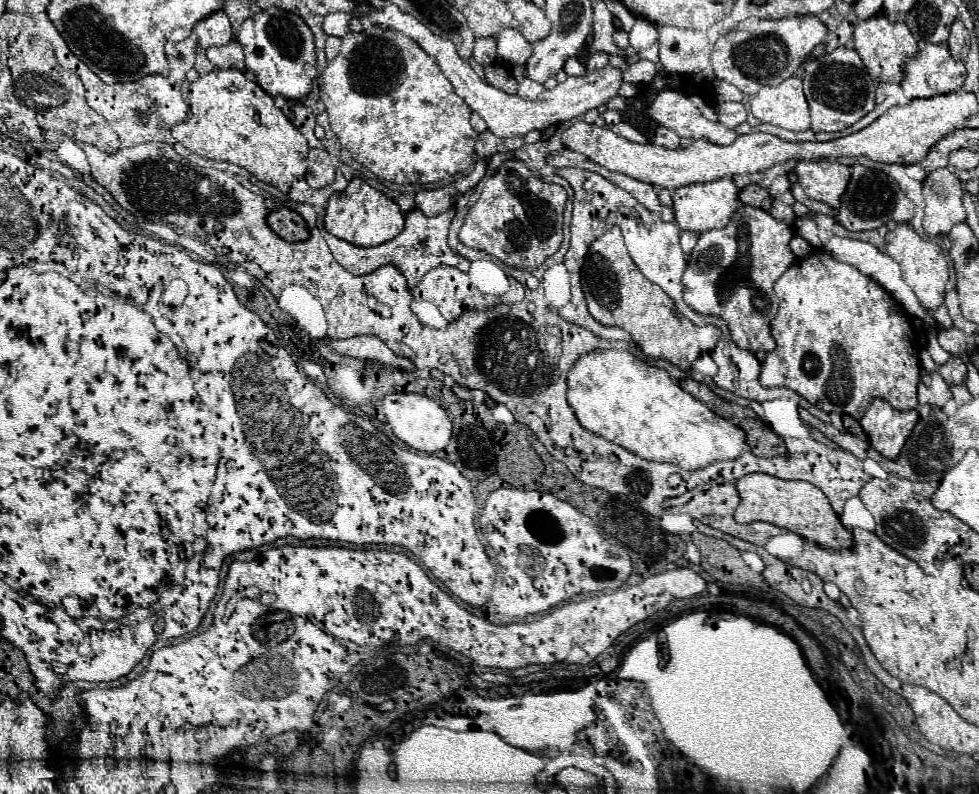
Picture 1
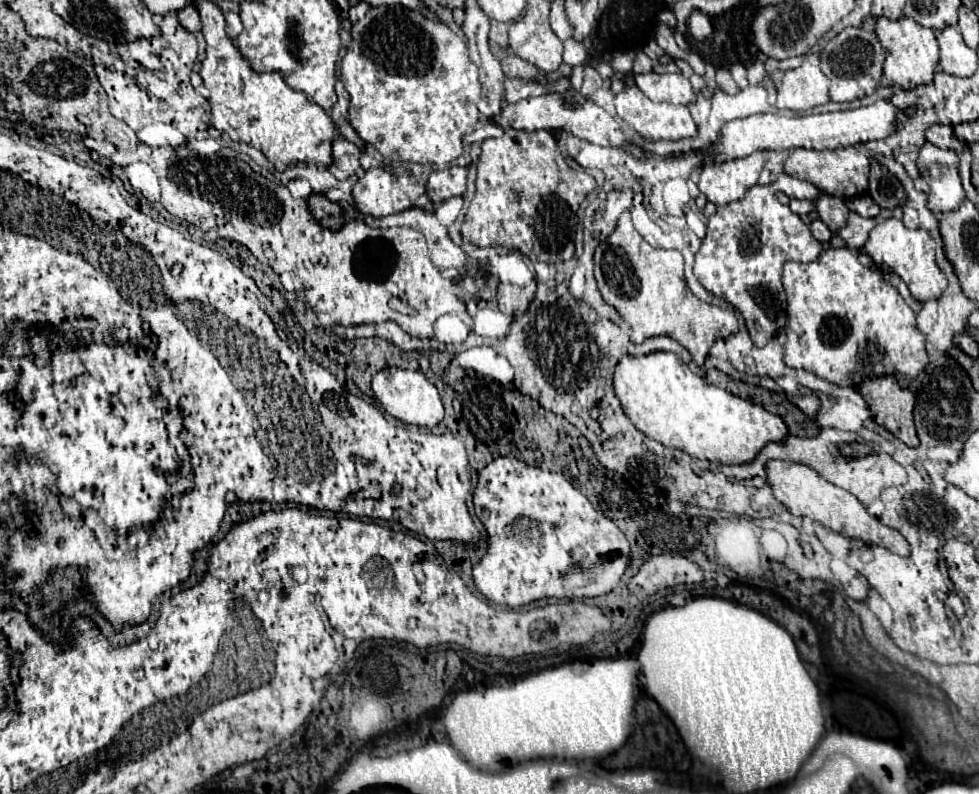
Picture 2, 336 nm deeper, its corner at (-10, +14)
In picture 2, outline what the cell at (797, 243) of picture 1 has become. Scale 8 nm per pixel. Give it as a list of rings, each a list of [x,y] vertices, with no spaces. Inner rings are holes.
[[[819,218],[813,220],[813,222],[809,224],[809,228],[811,228],[813,236],[815,236],[819,242],[823,242],[823,244],[827,244],[827,242],[831,240],[831,236],[833,236],[833,232],[827,228],[827,224],[823,224]]]

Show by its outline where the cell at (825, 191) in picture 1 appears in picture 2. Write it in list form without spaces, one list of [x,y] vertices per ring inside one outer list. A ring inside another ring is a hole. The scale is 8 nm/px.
[[[855,146],[837,148],[837,150],[807,150],[807,148],[795,148],[791,150],[785,172],[791,176],[797,176],[801,180],[809,180],[815,184],[821,192],[849,200],[861,192],[867,190],[867,176],[869,176],[869,158],[865,152],[861,152]]]

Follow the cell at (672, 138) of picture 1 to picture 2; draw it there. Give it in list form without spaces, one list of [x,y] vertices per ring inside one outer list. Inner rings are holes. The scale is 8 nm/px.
[[[635,84],[629,88],[623,88],[615,96],[615,108],[617,114],[645,140],[657,142],[657,140],[681,140],[681,138],[691,138],[697,134],[697,126],[689,114],[689,108],[683,104],[667,104],[667,102],[651,102]]]

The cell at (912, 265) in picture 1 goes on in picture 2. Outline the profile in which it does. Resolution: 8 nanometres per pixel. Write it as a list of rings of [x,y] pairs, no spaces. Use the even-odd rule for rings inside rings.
[[[889,218],[871,230],[869,240],[861,248],[861,252],[871,256],[875,264],[887,266],[891,272],[895,272],[909,286],[909,292],[917,302],[937,300],[939,294],[943,294],[943,290],[947,288],[947,278],[943,278],[943,272],[939,270],[939,266],[935,266],[935,244],[927,230],[909,230],[901,220]]]

